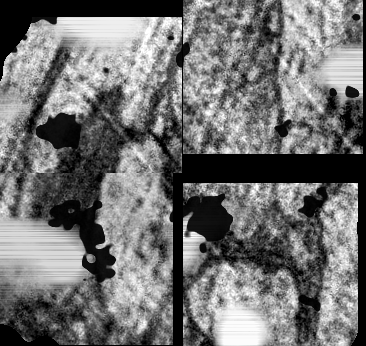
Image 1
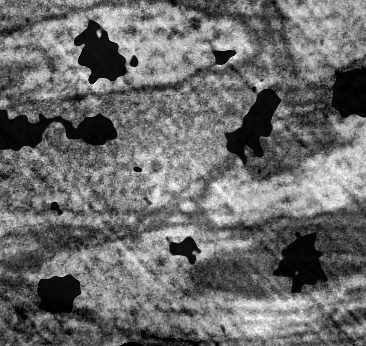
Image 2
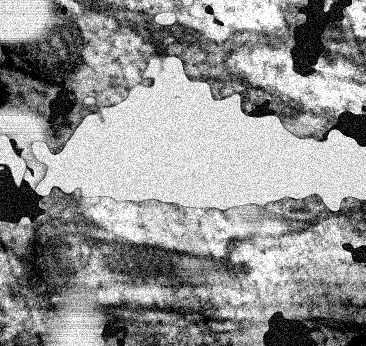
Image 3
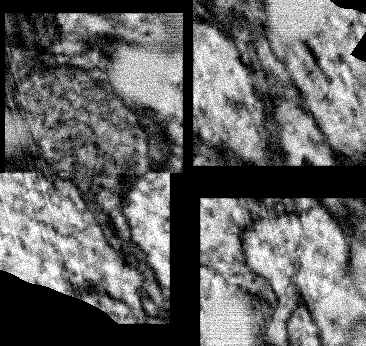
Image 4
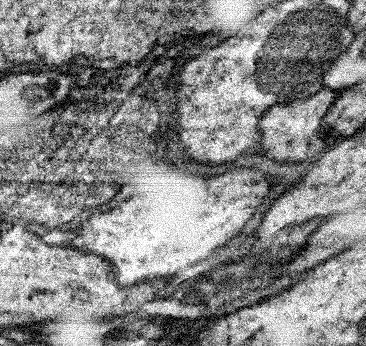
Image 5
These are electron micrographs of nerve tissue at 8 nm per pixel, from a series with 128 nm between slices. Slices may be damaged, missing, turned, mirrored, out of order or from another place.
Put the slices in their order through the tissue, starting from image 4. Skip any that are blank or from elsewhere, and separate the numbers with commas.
4, 5, 3, 1, 2

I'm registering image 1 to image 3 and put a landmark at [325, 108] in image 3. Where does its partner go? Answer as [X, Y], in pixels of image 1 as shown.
[290, 42]

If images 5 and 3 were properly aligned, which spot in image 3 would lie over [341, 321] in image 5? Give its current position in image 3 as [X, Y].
[37, 329]

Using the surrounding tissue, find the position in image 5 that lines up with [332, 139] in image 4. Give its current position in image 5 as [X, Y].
[306, 275]

